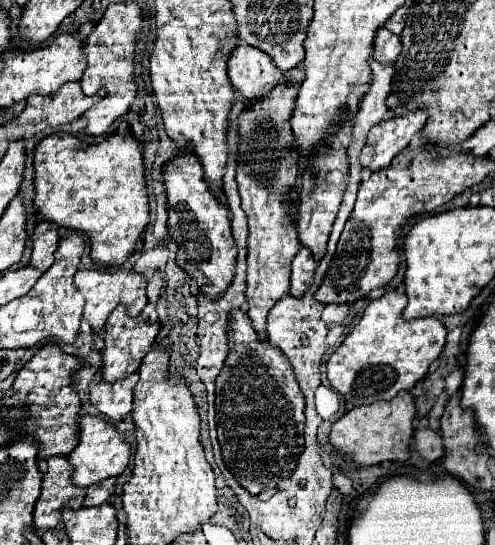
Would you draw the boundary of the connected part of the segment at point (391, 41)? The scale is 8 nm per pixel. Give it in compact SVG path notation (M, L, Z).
M381 28L377 32L377 38L375 38L375 46L373 46L373 58L381 64L391 64L397 60L401 52L401 40L399 36L391 34L387 28Z

